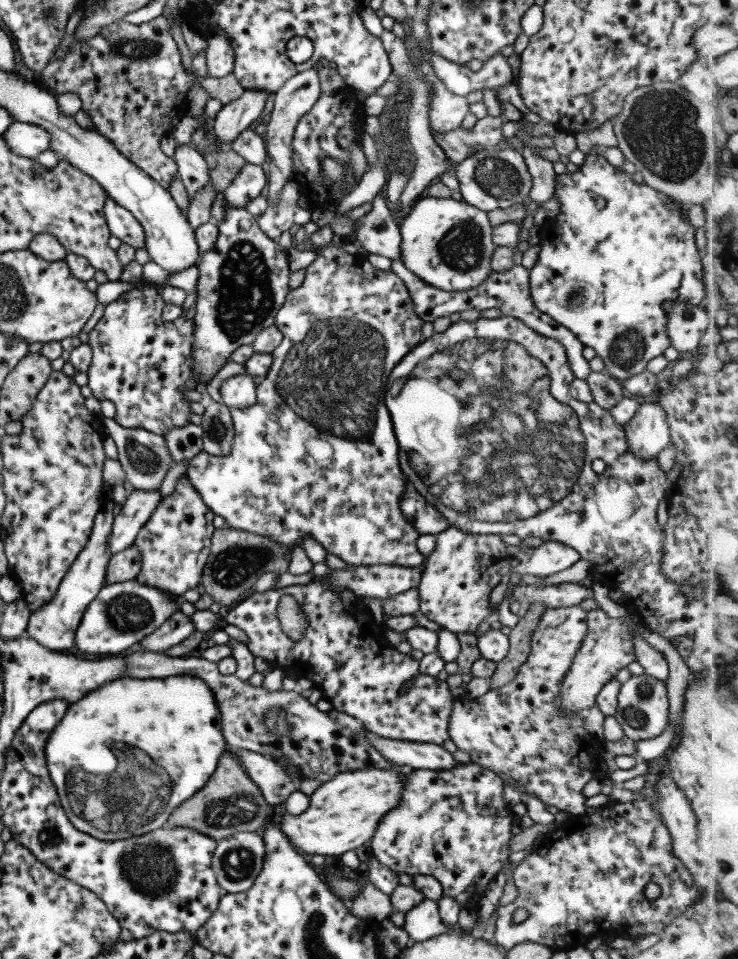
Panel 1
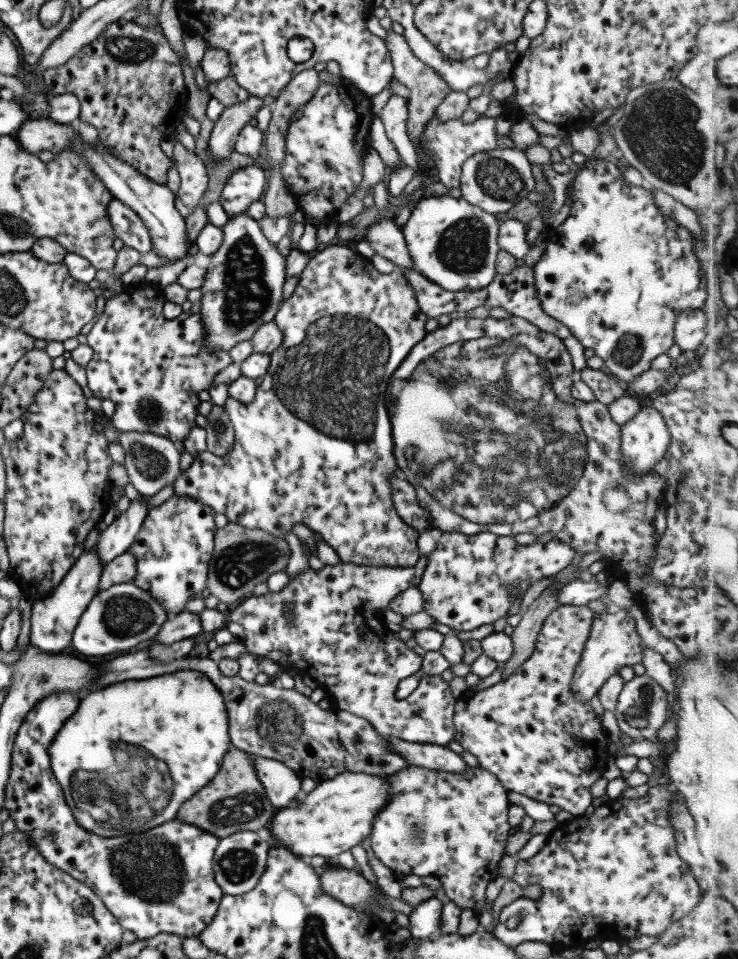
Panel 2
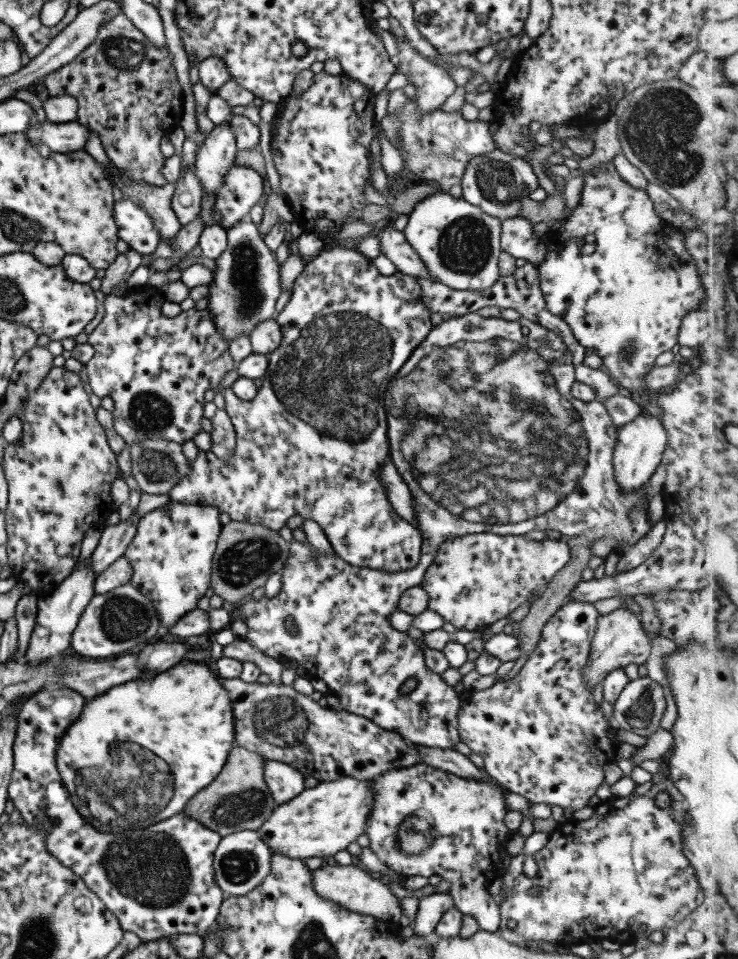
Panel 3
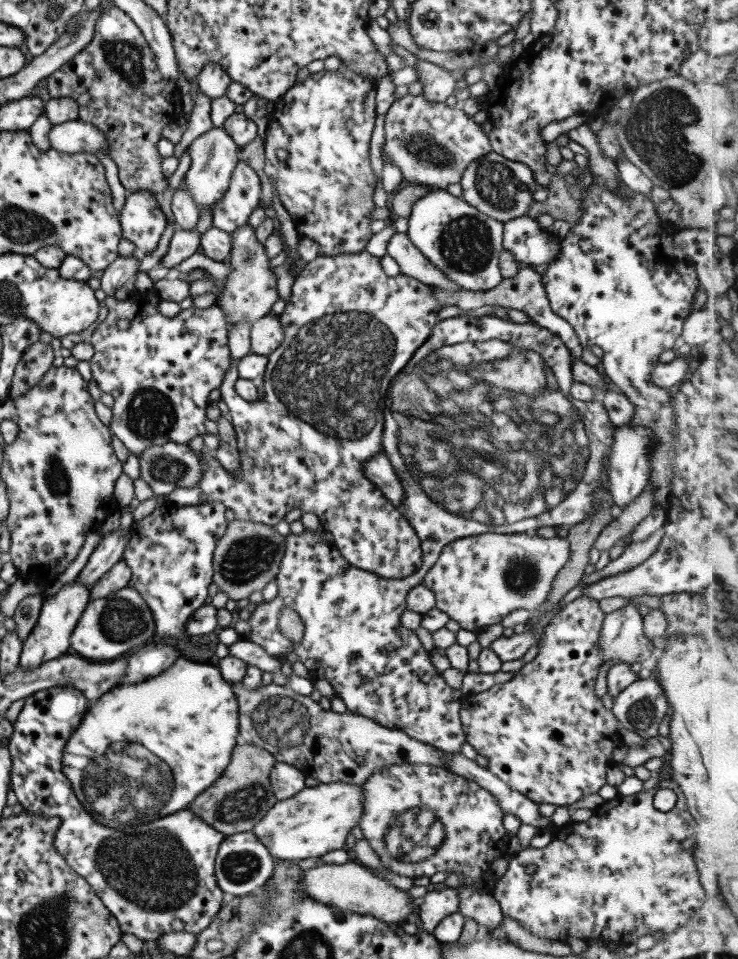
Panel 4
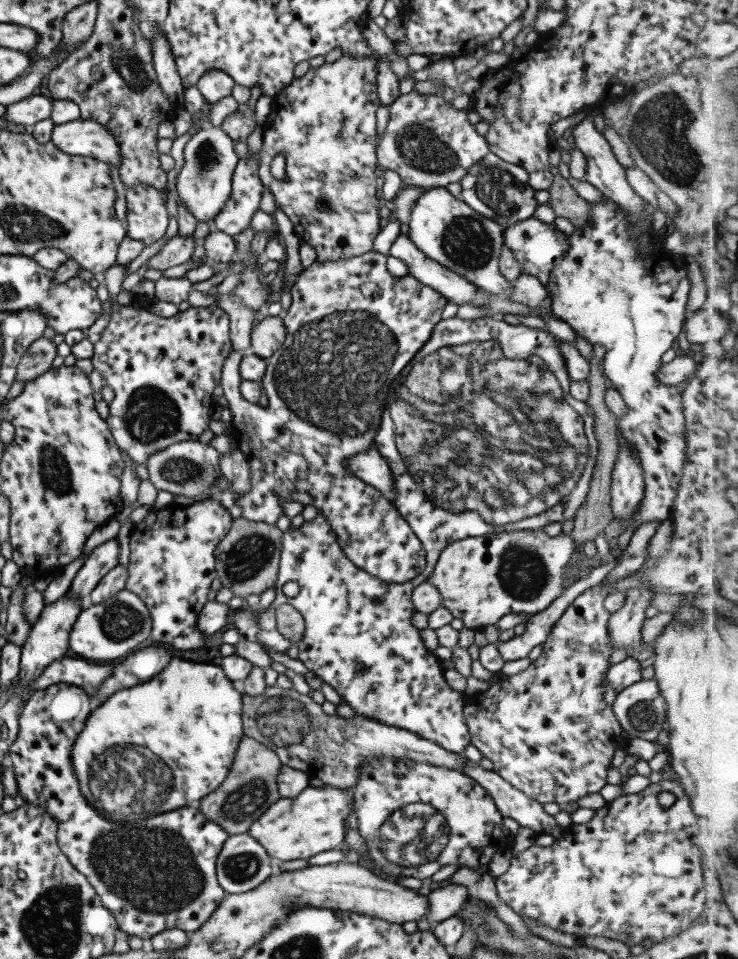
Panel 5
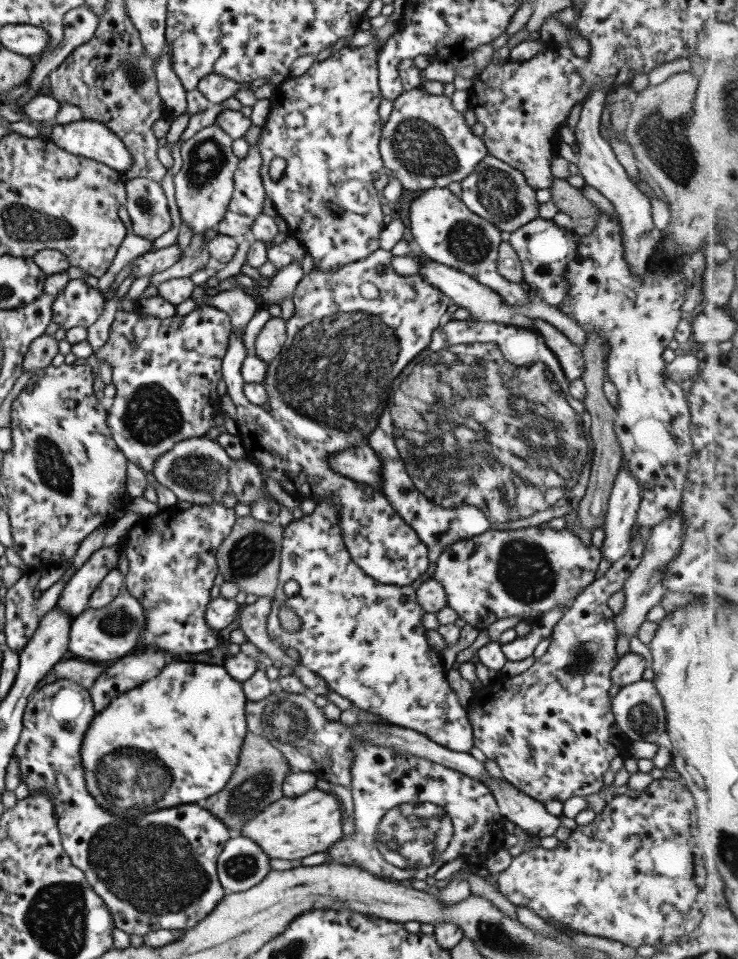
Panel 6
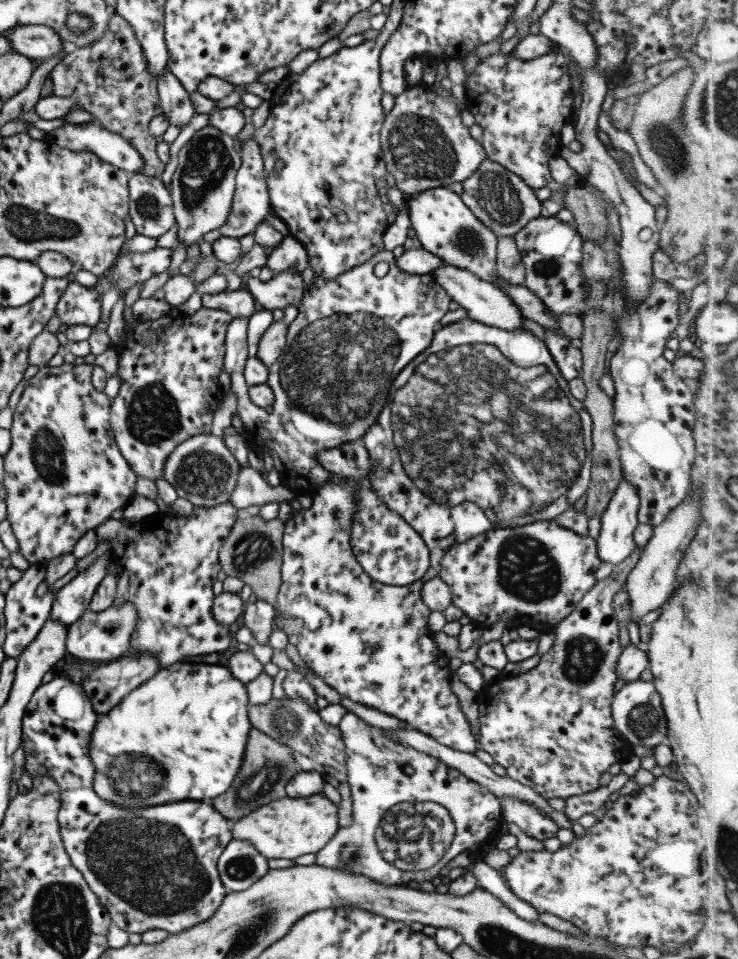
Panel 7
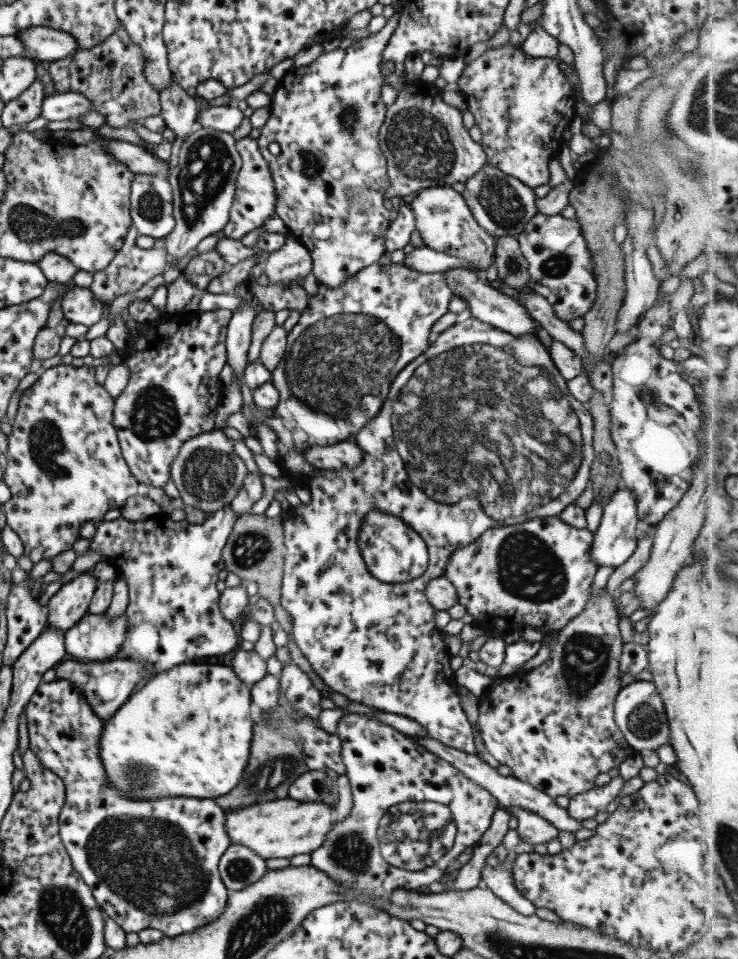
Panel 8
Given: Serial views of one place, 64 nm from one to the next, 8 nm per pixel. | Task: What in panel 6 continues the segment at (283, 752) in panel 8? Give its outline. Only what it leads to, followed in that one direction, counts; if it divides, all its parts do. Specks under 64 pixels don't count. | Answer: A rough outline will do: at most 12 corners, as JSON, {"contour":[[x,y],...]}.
{"contour":[[245,733],[231,782],[200,803],[237,834],[283,797],[291,767]]}

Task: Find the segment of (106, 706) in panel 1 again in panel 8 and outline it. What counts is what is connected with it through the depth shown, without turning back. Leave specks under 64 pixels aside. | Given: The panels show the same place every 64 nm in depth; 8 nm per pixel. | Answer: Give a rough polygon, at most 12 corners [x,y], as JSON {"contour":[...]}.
{"contour":[[229,666],[155,674],[101,719],[107,785],[215,799],[249,758]]}

